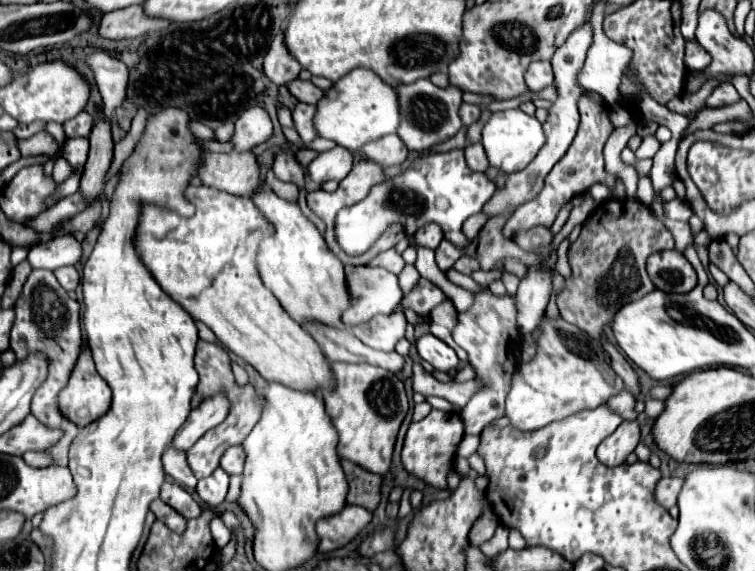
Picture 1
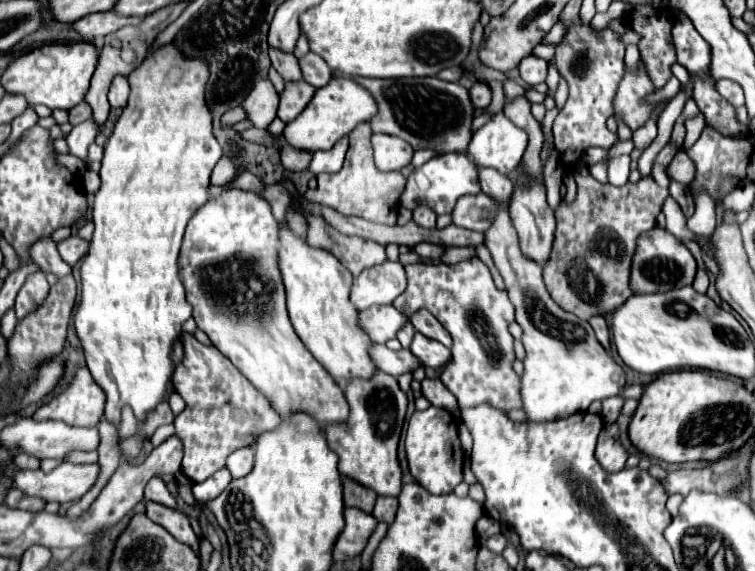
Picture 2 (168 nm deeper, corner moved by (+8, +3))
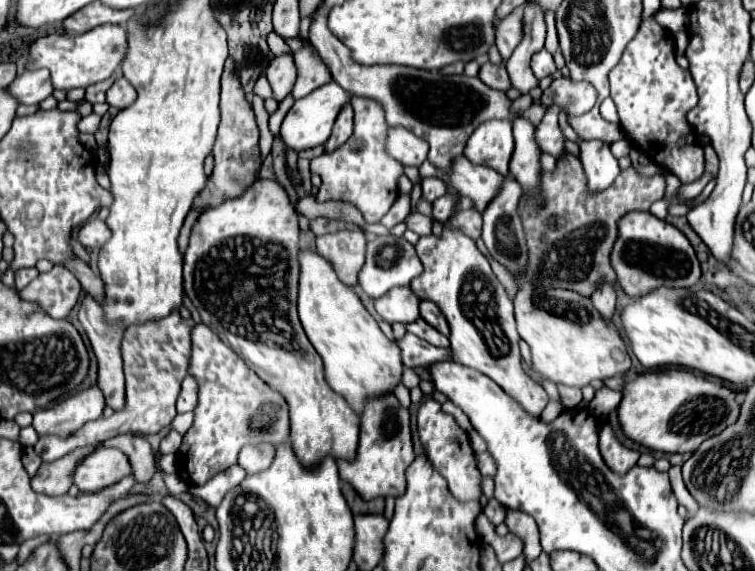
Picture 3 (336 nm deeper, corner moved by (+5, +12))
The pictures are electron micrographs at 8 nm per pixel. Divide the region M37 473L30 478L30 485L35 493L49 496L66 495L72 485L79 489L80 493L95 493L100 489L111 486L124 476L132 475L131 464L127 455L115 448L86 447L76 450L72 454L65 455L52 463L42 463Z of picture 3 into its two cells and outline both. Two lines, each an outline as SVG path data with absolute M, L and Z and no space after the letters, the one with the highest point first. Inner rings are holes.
M93 447L76 450L52 463L42 463L39 471L30 478L30 485L35 493L49 496L66 495L72 486L71 472L76 462L93 452Z
M97 446L76 462L71 479L80 493L89 494L111 486L127 475L132 475L127 455L119 449Z

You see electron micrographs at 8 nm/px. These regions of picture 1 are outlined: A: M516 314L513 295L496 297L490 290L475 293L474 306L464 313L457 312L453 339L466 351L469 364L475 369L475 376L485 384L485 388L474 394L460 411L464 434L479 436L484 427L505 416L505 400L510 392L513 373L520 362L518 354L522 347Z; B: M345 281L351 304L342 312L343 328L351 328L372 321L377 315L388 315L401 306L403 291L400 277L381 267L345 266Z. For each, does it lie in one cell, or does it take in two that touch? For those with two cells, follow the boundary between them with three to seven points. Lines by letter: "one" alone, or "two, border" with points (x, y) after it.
A: one
B: one

